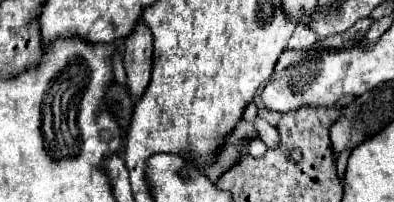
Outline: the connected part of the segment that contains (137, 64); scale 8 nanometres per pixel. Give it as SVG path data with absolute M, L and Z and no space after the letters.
M142 20L124 40L124 68L130 92L142 98L152 76L152 32Z

